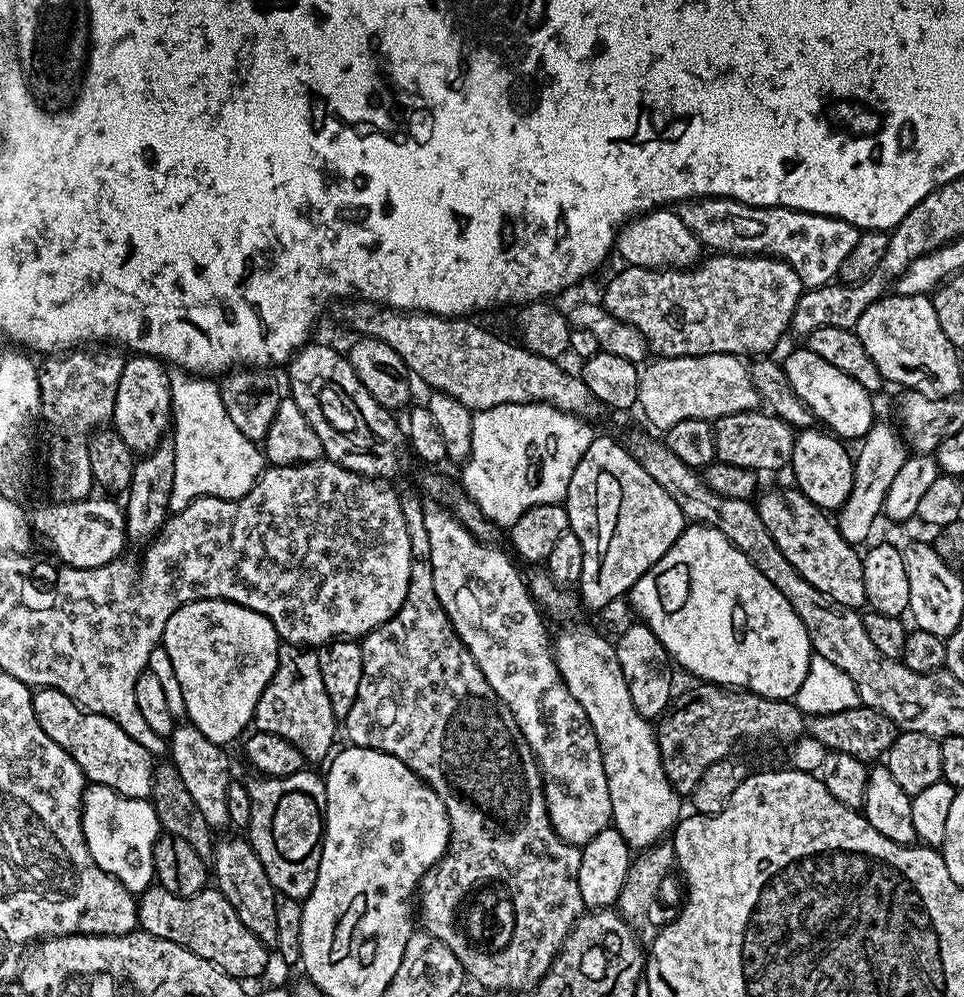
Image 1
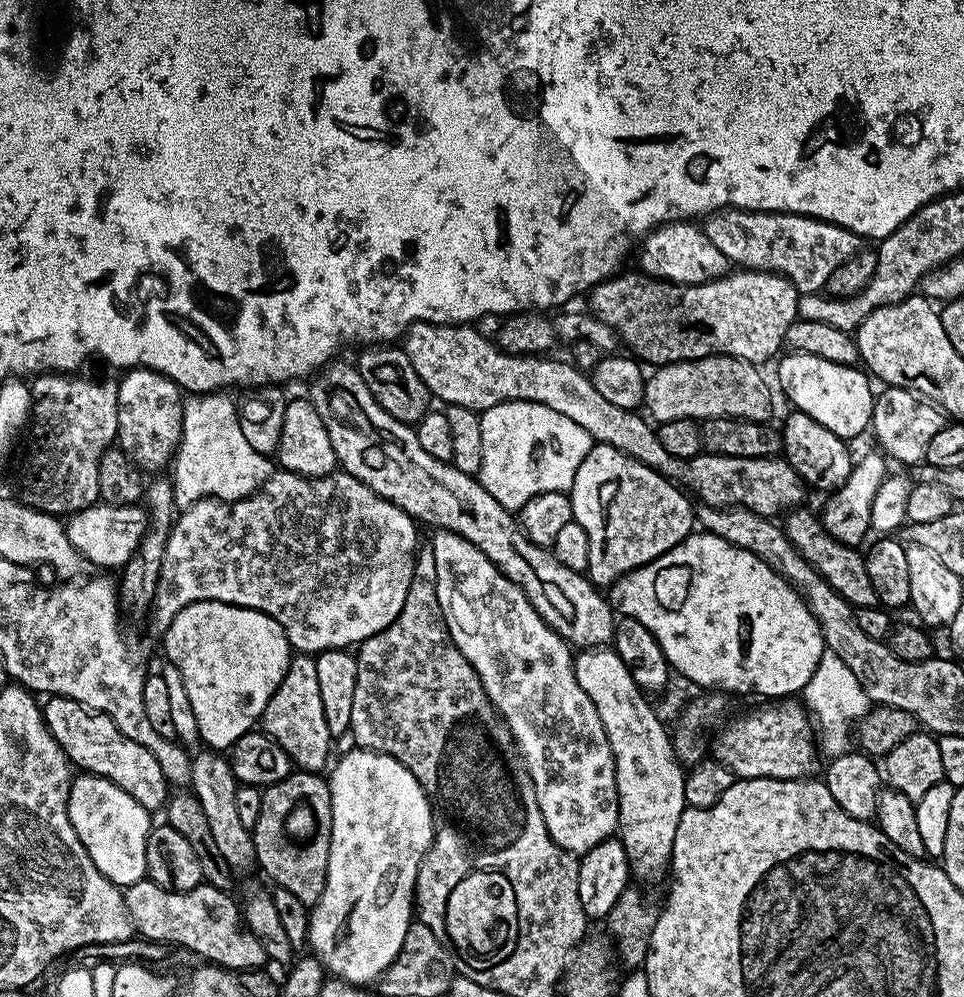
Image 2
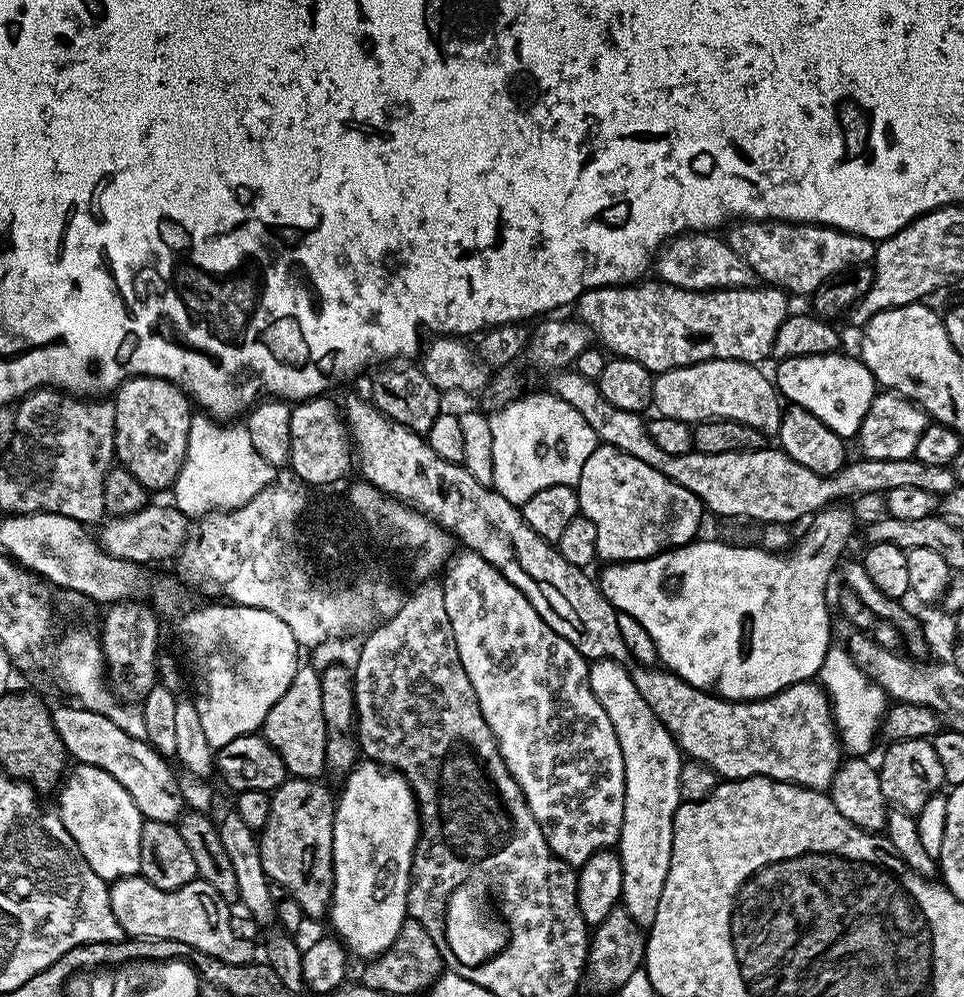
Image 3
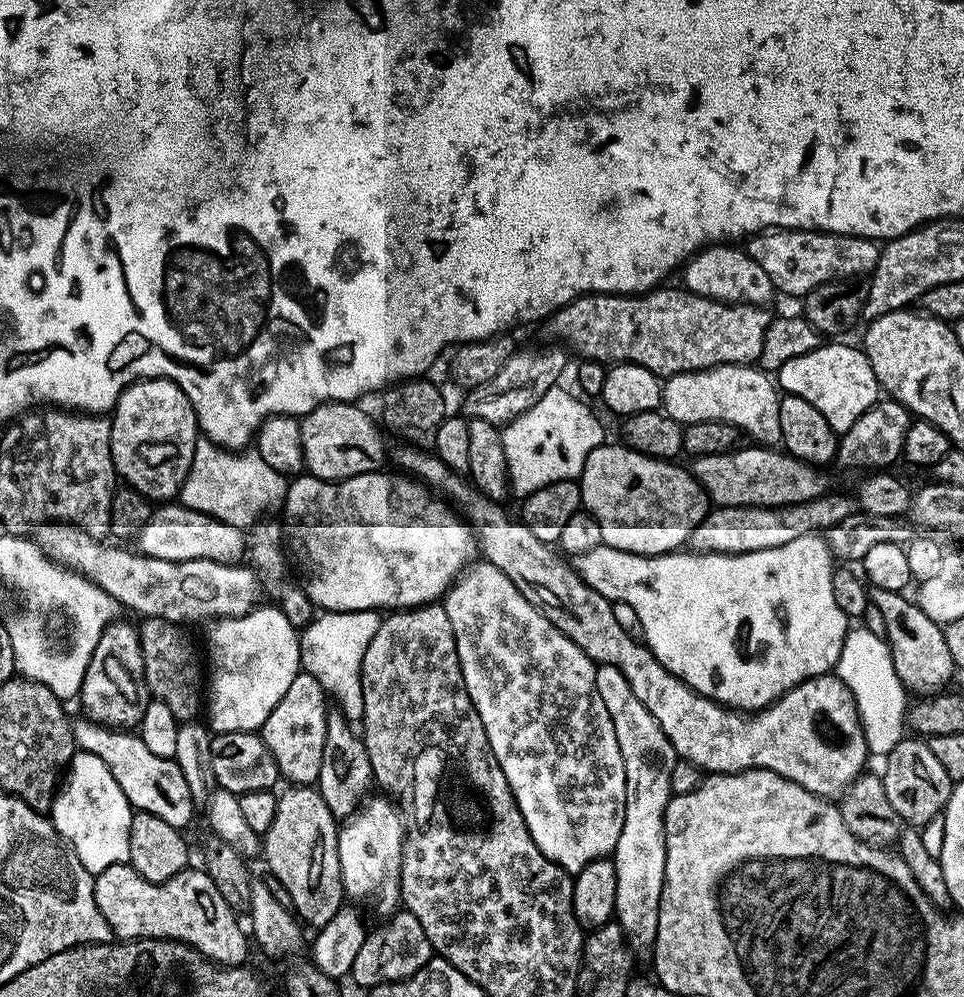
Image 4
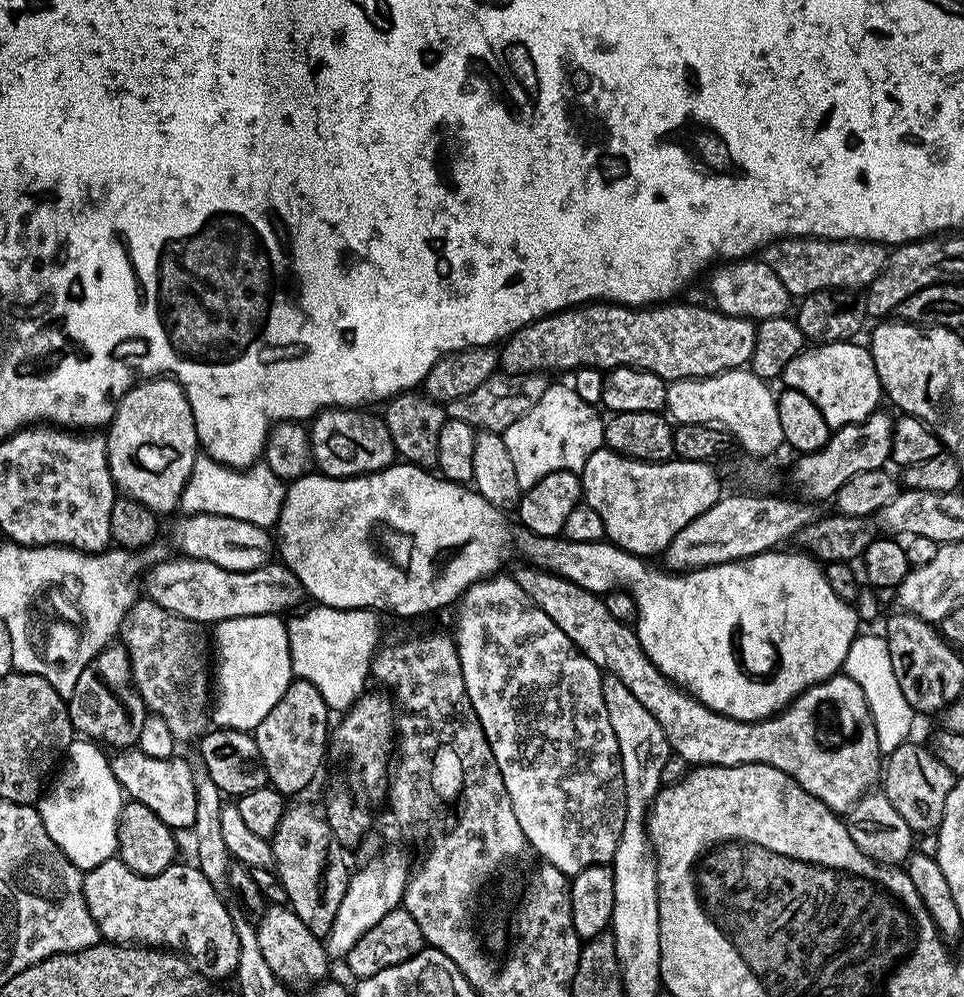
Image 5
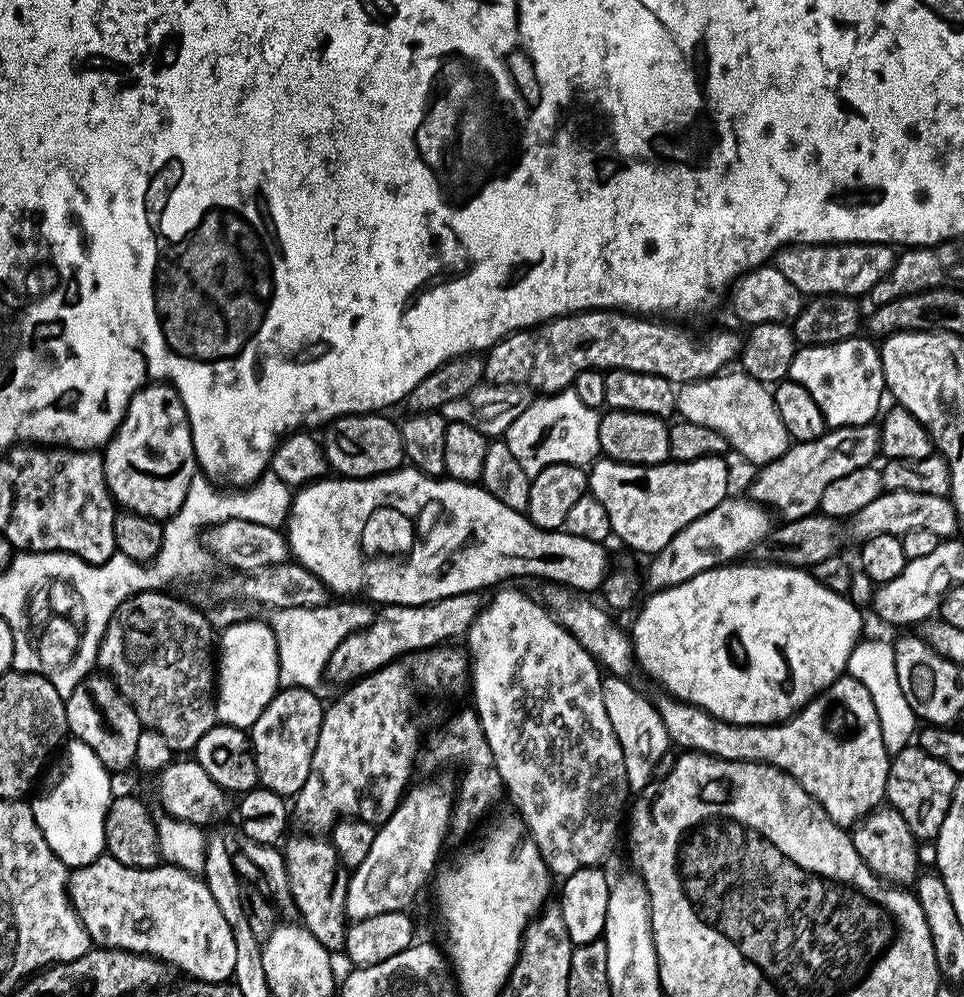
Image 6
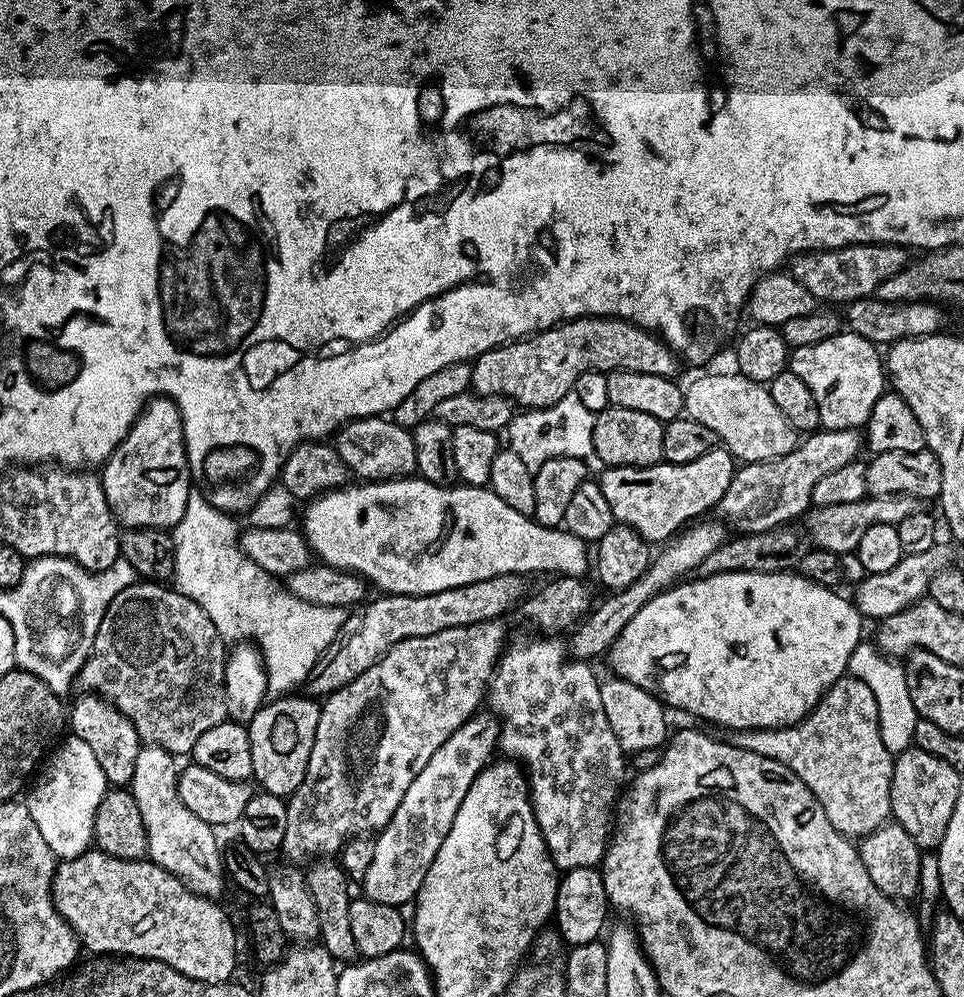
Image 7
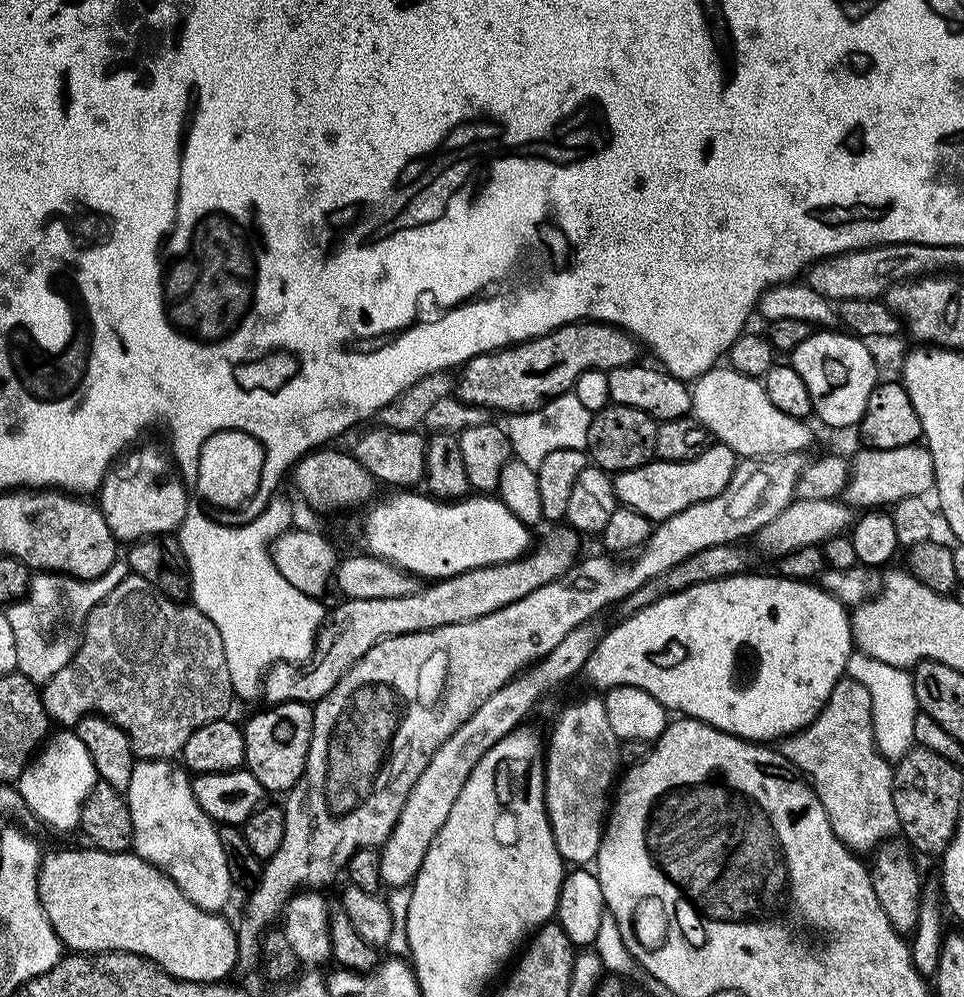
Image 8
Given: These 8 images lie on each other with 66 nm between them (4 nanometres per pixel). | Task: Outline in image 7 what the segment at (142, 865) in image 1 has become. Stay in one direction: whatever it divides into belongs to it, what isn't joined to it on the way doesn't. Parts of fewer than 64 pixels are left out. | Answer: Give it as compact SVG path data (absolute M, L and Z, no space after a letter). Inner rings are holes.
M69 735L67 739L56 753L51 753L52 761L50 756L39 773L40 781L33 786L32 793L30 788L27 793L29 796L26 796L34 826L38 826L46 846L50 846L52 853L61 861L78 858L93 847L94 818L110 787L106 774L102 774L102 766L98 766L98 758L94 758L90 751L90 746L86 746L82 738L74 735Z

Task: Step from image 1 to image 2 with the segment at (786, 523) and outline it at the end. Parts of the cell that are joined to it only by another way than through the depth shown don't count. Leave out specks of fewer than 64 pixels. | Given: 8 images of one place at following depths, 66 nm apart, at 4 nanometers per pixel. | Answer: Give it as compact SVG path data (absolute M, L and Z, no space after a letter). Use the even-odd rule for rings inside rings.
M801 506L787 513L788 521L783 521L782 527L789 542L794 545L802 559L848 604L856 608L877 607L878 601L874 594L874 586L870 586L870 574L865 557L857 549L843 545L842 542L828 536L821 524L821 517L815 511L807 512L806 509L807 507Z

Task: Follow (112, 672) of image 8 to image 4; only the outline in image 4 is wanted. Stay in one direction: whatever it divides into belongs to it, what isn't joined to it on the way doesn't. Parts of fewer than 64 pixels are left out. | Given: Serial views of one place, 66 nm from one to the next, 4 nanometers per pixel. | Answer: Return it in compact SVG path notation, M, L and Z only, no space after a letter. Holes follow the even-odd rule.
M157 616L147 617L147 619L143 621L143 623L144 625L142 623L139 625L138 631L140 633L140 645L142 646L142 658L144 659L144 677L146 678L146 682L148 683L149 693L151 693L151 695L155 697L155 699L163 702L166 706L170 706L170 710L172 711L172 713L174 713L174 715L176 715L177 721L180 722L195 721L197 717L199 717L196 715L198 715L200 712L200 660L202 664L201 653L200 656L198 653L196 653L196 648L194 645L192 645L191 638L188 637L186 633L184 633L187 631L185 631L185 629L181 627L181 625L172 624L170 623L170 621L163 620L162 618L158 618Z

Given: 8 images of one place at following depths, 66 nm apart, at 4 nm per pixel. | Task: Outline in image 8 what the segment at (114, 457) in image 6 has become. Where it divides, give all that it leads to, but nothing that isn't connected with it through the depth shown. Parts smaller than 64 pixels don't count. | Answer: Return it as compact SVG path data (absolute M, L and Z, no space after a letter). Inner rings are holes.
M143 444L133 447L109 471L98 489L100 512L106 518L106 526L110 526L112 535L120 542L175 533L190 511L190 493L171 455L165 449L163 452L152 444Z

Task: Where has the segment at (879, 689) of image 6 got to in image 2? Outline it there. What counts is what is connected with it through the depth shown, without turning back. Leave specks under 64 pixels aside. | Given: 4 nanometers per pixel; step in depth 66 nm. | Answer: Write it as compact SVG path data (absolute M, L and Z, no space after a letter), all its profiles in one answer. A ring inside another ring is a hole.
M824 651L810 682L804 687L802 700L815 723L824 727L824 737L821 735L818 740L819 747L823 751L825 748L829 752L827 755L832 758L846 756L853 751L854 725L868 713L870 701L858 678L854 678L854 674L842 662L842 658L838 658L838 654Z

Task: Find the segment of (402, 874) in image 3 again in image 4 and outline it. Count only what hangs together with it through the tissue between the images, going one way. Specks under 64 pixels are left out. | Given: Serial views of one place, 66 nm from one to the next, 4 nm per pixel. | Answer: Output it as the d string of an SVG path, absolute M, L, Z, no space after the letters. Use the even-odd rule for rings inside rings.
M383 799L361 803L355 814L343 821L338 838L338 858L345 897L366 900L373 896L380 907L392 910L401 903L400 875L406 824L399 807L391 799Z

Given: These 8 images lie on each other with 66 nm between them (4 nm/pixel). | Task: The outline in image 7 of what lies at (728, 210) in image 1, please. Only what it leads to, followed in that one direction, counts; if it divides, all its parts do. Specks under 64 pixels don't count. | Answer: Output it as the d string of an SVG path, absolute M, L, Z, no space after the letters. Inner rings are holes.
M850 244L847 248L826 248L819 252L798 252L790 260L790 275L794 277L810 294L814 294L817 302L828 306L847 306L854 300L863 300L871 297L876 288L890 274L898 274L910 262L909 249L899 244Z

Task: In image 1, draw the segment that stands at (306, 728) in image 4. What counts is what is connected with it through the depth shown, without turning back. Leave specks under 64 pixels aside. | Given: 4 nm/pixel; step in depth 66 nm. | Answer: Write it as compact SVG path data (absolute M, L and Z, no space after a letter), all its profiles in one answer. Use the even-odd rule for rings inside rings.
M284 644L274 678L270 678L266 690L262 690L262 698L258 698L255 731L286 738L286 742L298 746L305 761L327 761L333 751L332 743L336 740L336 724L338 728L338 717L334 714L330 698L326 698L326 686L322 686L322 670L318 670L315 651L308 646Z

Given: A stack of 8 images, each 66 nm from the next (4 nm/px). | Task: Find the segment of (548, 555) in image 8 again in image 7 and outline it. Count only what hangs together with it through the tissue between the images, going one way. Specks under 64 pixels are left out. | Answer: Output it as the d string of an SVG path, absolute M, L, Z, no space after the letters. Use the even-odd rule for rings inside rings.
M513 574L486 578L425 596L377 595L377 600L369 599L363 606L347 613L345 624L340 628L336 640L329 645L312 669L306 684L309 688L307 691L316 698L328 697L331 692L338 691L354 678L358 678L358 674L370 670L370 666L374 666L374 662L388 652L390 646L406 638L429 636L447 628L465 628L471 624L503 617L503 612L519 598L524 583L521 577Z

